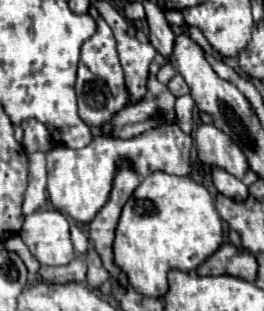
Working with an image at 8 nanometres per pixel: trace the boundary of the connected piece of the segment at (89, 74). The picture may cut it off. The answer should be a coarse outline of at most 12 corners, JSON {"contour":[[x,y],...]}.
{"contour":[[109,24],[83,42],[79,118],[99,128],[129,104]]}

